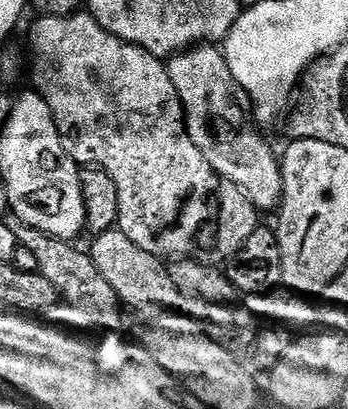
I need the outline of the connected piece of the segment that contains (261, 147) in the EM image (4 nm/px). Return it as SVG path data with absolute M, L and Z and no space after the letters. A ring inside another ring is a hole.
M198 44L173 55L167 65L171 84L175 84L183 104L185 131L195 140L195 148L207 156L207 164L211 164L218 179L235 184L258 212L276 211L283 196L281 160L251 121L246 107L244 110L237 103L237 81L227 68L224 49L217 44Z

